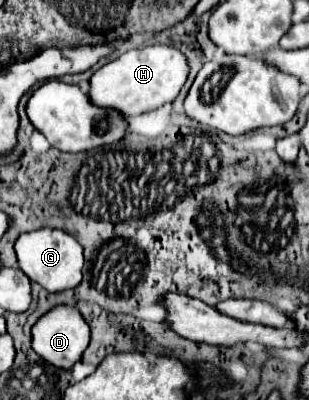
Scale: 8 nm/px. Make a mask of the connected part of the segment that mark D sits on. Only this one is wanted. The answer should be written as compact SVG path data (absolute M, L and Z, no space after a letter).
M66 305L54 307L46 315L42 315L32 327L32 349L58 369L70 369L76 361L80 361L84 349L88 347L88 341L90 341L90 327L74 307Z

